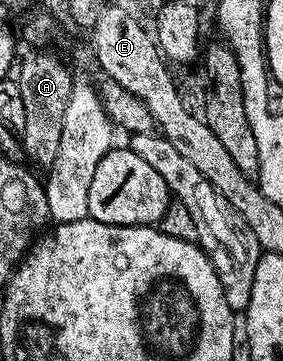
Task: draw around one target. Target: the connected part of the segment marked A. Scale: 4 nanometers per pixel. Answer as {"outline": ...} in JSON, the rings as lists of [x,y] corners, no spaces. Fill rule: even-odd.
{"outline":[[[39,48],[31,53],[35,54],[27,54],[24,58],[22,55],[17,66],[17,81],[21,88],[21,101],[25,104],[25,128],[21,132],[21,150],[24,155],[27,153],[37,165],[48,168],[55,161],[57,148],[60,147],[62,120],[65,117],[65,108],[68,107],[70,100],[73,74],[67,71],[66,64],[57,55],[47,54],[51,52],[46,49]]]}

